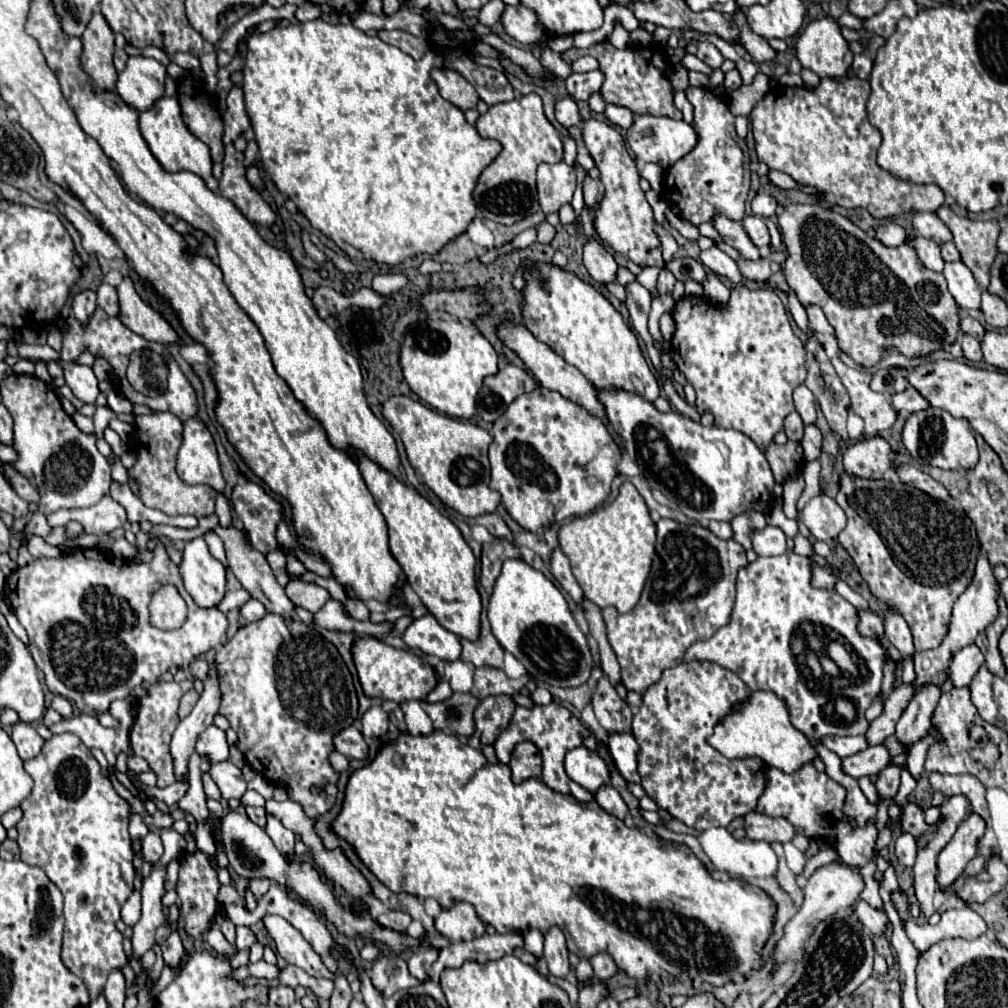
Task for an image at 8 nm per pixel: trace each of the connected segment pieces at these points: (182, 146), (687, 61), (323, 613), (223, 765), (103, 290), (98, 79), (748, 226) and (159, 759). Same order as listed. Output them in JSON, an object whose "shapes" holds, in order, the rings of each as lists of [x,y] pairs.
{"shapes":[[[[161,97],[153,103],[151,109],[139,113],[139,129],[143,139],[147,141],[151,153],[155,155],[155,159],[167,169],[167,171],[193,171],[199,177],[205,179],[207,187],[211,191],[219,191],[219,181],[213,177],[211,173],[211,155],[209,155],[209,147],[199,141],[183,123],[181,119],[181,107],[177,97]]],[[[687,54],[680,63],[689,71],[699,71],[708,76],[713,71],[711,67],[692,54]]],[[[329,599],[315,615],[315,623],[323,629],[329,631],[343,631],[343,633],[351,633],[355,631],[355,619],[351,619],[345,613],[345,607],[341,601],[337,599]]],[[[221,761],[221,763],[211,765],[209,775],[217,783],[223,799],[229,801],[229,799],[241,799],[243,797],[247,783],[243,779],[241,769],[237,769],[231,761]]],[[[101,283],[101,287],[97,289],[97,305],[111,317],[119,317],[119,299],[117,299],[117,291],[115,287]]],[[[99,9],[93,11],[87,31],[83,33],[83,69],[91,75],[99,91],[113,91],[117,83],[117,71],[113,67],[113,31]]],[[[747,215],[743,221],[743,229],[747,231],[749,239],[757,245],[757,247],[767,247],[769,245],[769,229],[765,225],[765,221],[761,217],[755,215]]],[[[143,681],[141,687],[147,691],[145,697],[137,699],[137,715],[135,721],[131,725],[129,731],[129,743],[135,755],[143,757],[153,773],[157,775],[157,787],[167,787],[175,783],[175,773],[173,773],[173,759],[169,753],[169,741],[171,735],[175,731],[175,727],[179,725],[179,717],[177,717],[177,709],[179,709],[179,701],[181,697],[193,689],[193,681],[171,681],[171,683],[147,683]]]]}

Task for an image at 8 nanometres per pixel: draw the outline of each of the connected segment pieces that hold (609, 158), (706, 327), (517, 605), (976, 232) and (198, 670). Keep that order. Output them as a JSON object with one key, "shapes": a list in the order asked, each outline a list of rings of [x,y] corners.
{"shapes":[[[[587,119],[583,121],[583,141],[589,149],[591,157],[595,159],[595,165],[601,171],[601,181],[605,185],[605,197],[601,199],[597,213],[595,213],[595,229],[601,235],[603,241],[607,241],[617,253],[625,255],[639,267],[655,265],[663,267],[661,247],[655,233],[655,219],[653,211],[645,199],[645,193],[639,187],[639,173],[635,169],[633,159],[629,157],[625,149],[623,137],[605,121]]],[[[733,285],[725,305],[713,303],[707,297],[681,297],[673,307],[675,333],[671,339],[671,357],[679,371],[687,377],[697,393],[697,411],[711,411],[715,425],[735,429],[747,435],[761,451],[773,443],[775,433],[783,429],[785,417],[793,411],[791,393],[805,381],[805,347],[795,337],[785,307],[773,289],[751,289],[747,285]]],[[[507,559],[503,563],[503,571],[491,591],[487,615],[501,647],[513,653],[535,679],[559,687],[577,687],[589,679],[593,657],[563,593],[523,559]]],[[[947,205],[935,211],[937,217],[953,233],[953,243],[961,253],[961,261],[971,269],[975,281],[981,289],[989,285],[989,267],[997,257],[997,221],[971,221],[967,217],[957,217]]],[[[197,659],[193,665],[191,665],[191,669],[189,669],[189,673],[195,677],[195,679],[207,679],[207,671],[209,671],[209,665],[207,665],[207,661],[205,659]]]]}

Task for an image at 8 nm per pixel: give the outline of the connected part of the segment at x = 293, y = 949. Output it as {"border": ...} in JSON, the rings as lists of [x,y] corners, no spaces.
{"border":[[[267,915],[263,919],[263,923],[265,923],[269,935],[275,939],[279,955],[287,963],[301,967],[305,973],[309,973],[313,977],[333,979],[333,973],[329,973],[329,969],[321,961],[321,957],[313,951],[313,947],[305,941],[305,937],[291,923],[287,923],[283,917],[277,917],[277,915]]]}

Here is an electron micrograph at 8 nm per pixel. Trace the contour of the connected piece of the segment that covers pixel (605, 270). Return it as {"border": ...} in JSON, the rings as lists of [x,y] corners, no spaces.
{"border":[[[591,239],[591,241],[583,243],[583,263],[595,281],[599,281],[599,283],[615,281],[617,263],[615,263],[613,255],[599,241]]]}

